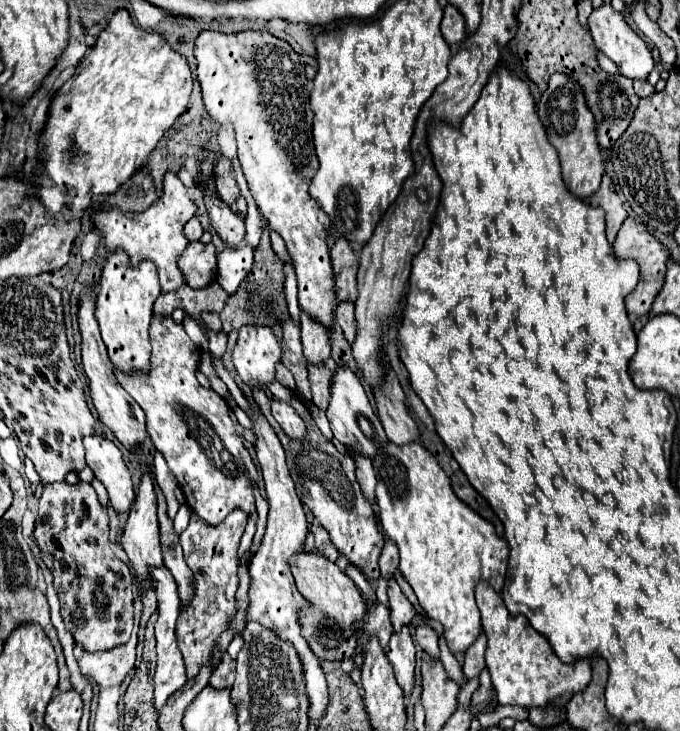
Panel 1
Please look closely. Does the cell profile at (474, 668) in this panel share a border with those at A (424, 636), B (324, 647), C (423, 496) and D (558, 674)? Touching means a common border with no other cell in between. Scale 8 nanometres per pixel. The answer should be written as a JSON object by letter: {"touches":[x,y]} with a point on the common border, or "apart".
{"A":"apart","B":"apart","C":{"touches":[472,642]},"D":{"touches":[485,647]}}

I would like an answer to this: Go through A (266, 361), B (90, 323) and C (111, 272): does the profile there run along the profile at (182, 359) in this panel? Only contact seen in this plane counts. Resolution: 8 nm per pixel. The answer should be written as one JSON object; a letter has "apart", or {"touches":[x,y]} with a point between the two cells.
{"A":"apart","B":{"touches":[131,398]},"C":{"touches":[149,355]}}

